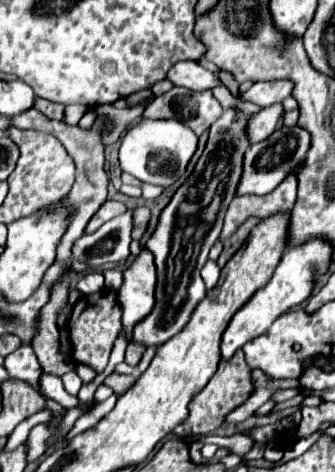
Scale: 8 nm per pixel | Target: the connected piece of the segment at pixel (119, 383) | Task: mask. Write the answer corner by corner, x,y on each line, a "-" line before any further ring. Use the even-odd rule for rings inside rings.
114,372
110,374
103,383
111,387
117,397
120,397
127,391
127,375

